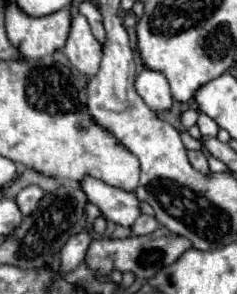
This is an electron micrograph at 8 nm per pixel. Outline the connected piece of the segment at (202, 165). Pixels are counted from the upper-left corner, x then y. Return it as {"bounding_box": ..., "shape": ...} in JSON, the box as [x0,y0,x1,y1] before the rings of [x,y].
{"bounding_box":[188,151,210,173],"shape":[[[188,151],[188,159],[190,159],[190,163],[192,163],[194,169],[198,169],[198,171],[202,171],[202,173],[210,173],[204,151]]]}

